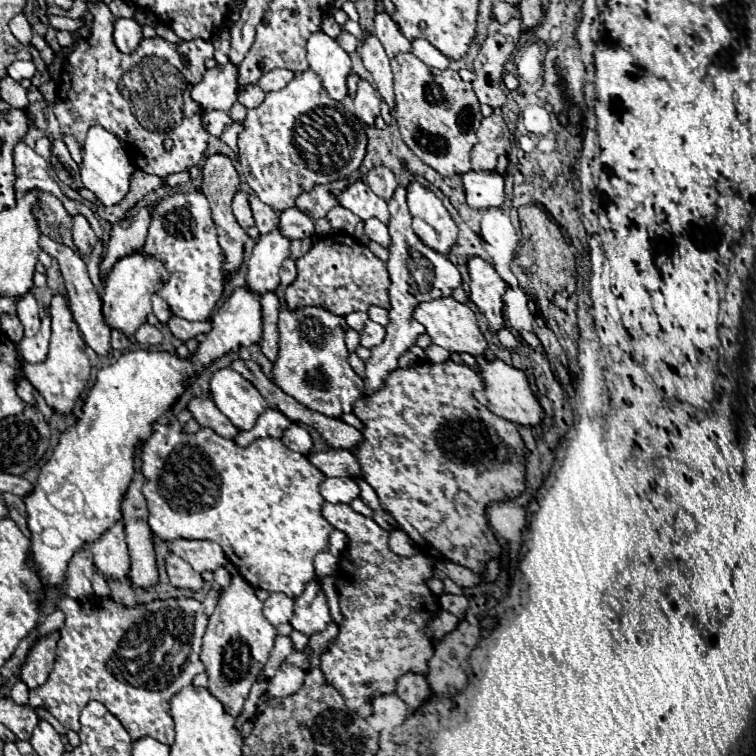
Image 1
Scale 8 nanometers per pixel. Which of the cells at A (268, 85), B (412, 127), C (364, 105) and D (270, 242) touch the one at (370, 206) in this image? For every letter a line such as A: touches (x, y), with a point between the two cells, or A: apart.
A: apart
B: apart
C: apart
D: apart

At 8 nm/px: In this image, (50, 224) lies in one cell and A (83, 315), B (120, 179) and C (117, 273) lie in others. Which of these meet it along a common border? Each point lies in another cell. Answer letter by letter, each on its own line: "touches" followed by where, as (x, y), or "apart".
A: touches (59, 242)
B: apart
C: apart

